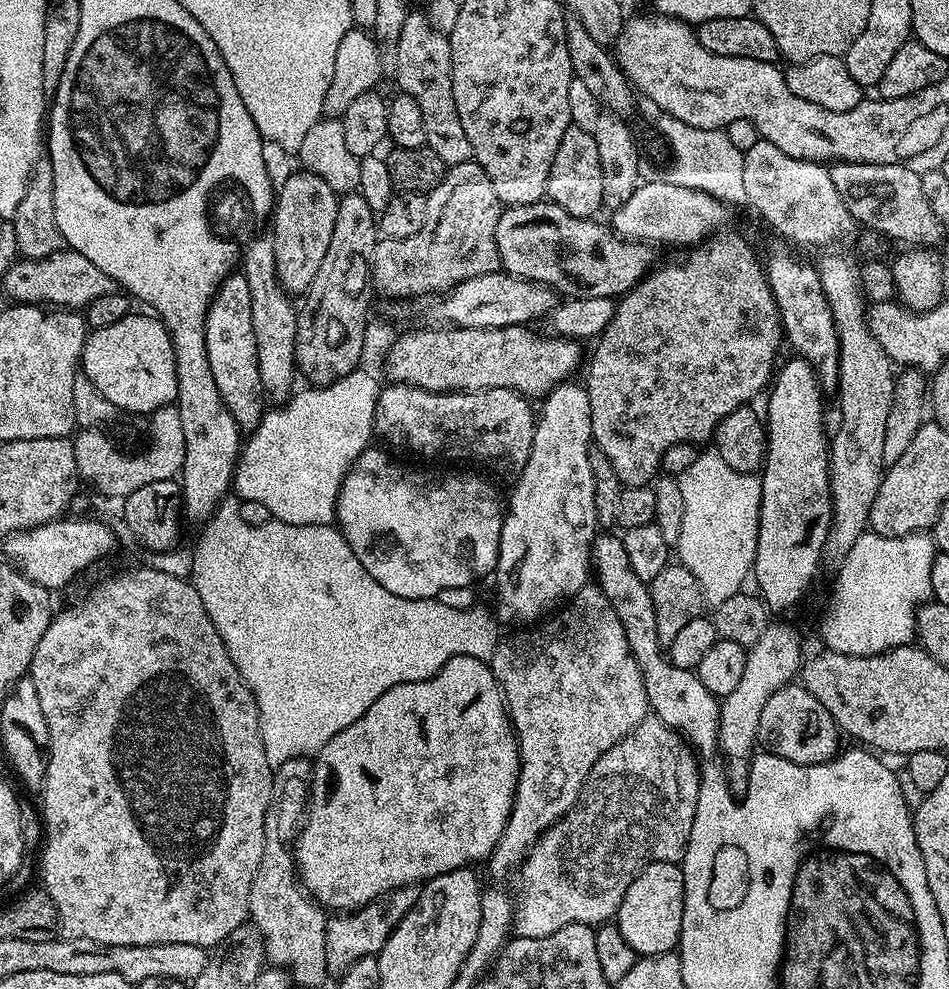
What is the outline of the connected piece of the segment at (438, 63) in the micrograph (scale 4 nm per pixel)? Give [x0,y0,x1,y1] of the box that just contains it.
[394,11,472,166]

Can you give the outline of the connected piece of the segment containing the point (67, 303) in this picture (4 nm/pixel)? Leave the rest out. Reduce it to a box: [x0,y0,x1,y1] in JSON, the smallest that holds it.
[3,250,118,310]

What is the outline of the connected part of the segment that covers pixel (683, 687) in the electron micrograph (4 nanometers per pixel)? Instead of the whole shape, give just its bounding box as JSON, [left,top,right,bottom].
[592,535,717,757]

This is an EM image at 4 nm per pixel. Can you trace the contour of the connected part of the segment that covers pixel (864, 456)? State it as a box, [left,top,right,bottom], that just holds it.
[742,139,895,562]

